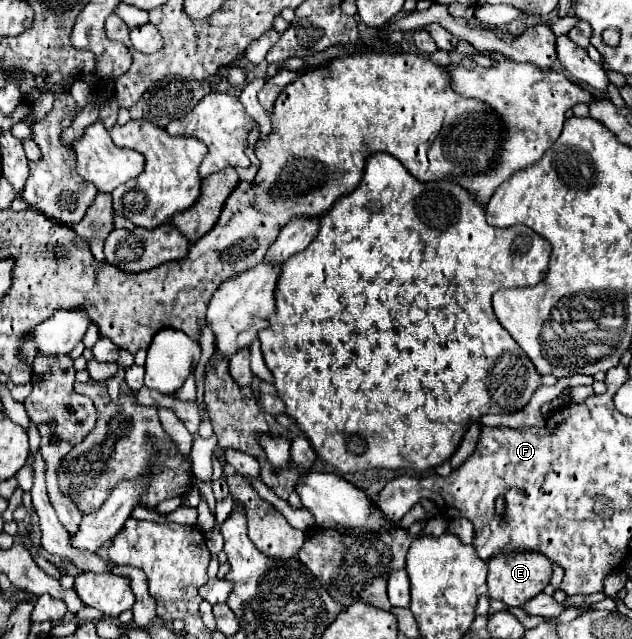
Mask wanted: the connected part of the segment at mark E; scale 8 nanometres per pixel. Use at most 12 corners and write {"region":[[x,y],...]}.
{"region":[[538,552],[488,560],[488,596],[522,606],[540,594],[552,562]]}

